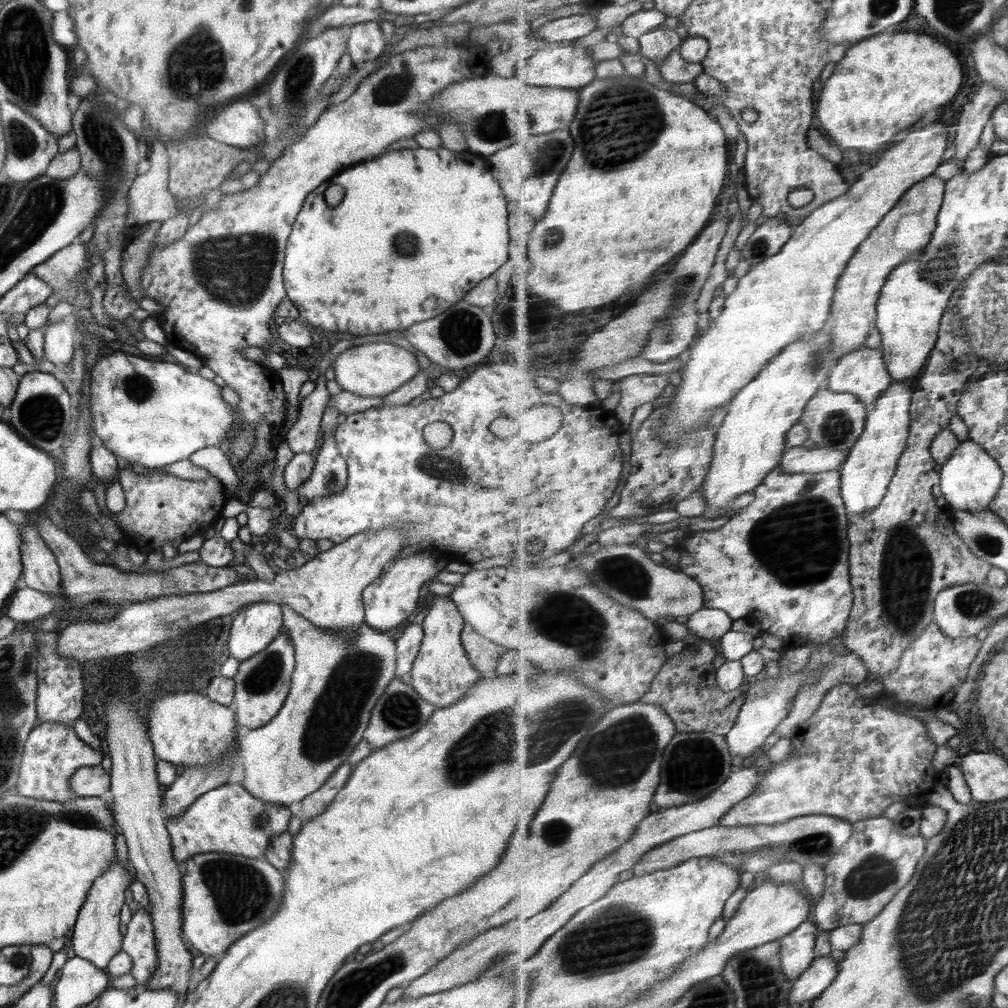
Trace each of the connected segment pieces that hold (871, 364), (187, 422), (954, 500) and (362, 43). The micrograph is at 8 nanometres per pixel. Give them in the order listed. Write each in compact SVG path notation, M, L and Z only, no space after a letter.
M860 348L841 357L828 382L828 388L834 392L851 392L859 396L860 400L872 405L885 395L885 392L896 382L886 364L886 356L883 348Z
M111 352L109 355L104 354L100 359L94 361L89 371L87 386L90 393L90 410L93 415L92 430L99 437L99 444L112 452L119 459L128 460L130 463L142 464L149 469L160 470L167 464L188 460L189 457L202 448L208 446L217 446L220 441L228 434L228 431L234 427L236 420L236 410L228 404L222 396L222 388L214 381L203 378L200 374L193 374L186 370L182 364L176 364L167 361L151 361L137 355L131 355L126 352Z
M974 440L962 442L958 451L940 467L941 486L946 498L956 510L984 512L993 506L1005 483L1005 472L997 457L990 455Z
M368 20L368 22L351 25L347 52L356 66L367 61L374 61L384 54L388 43L384 41L379 23L380 21Z

